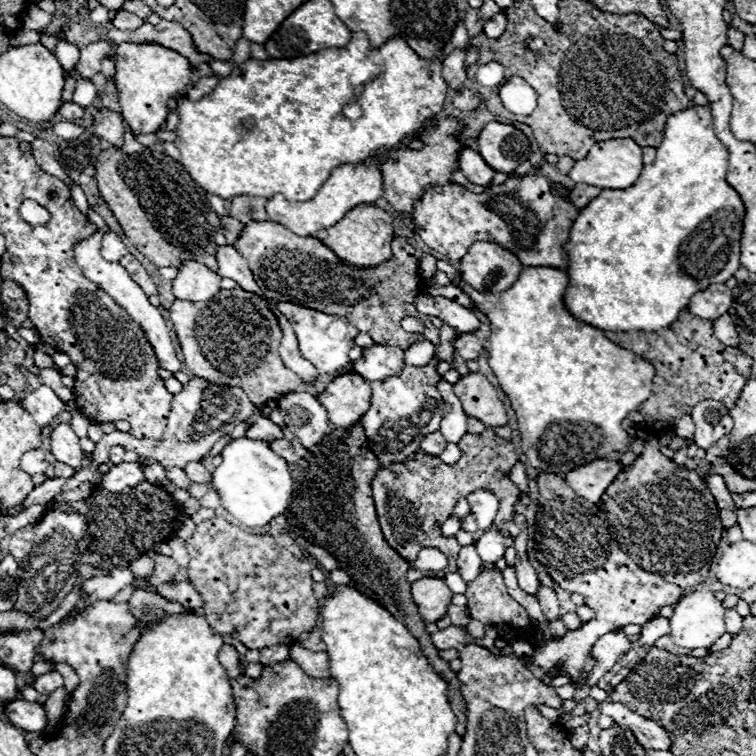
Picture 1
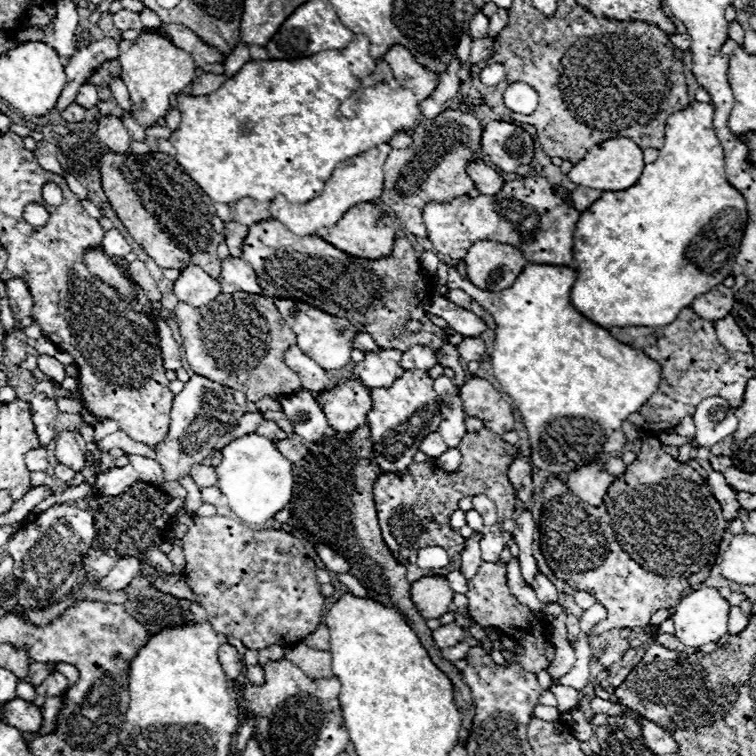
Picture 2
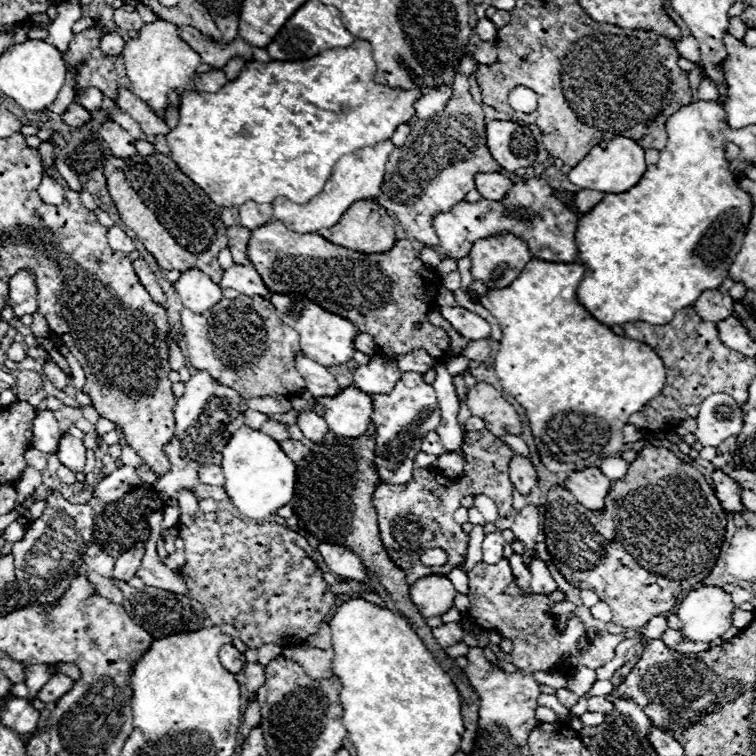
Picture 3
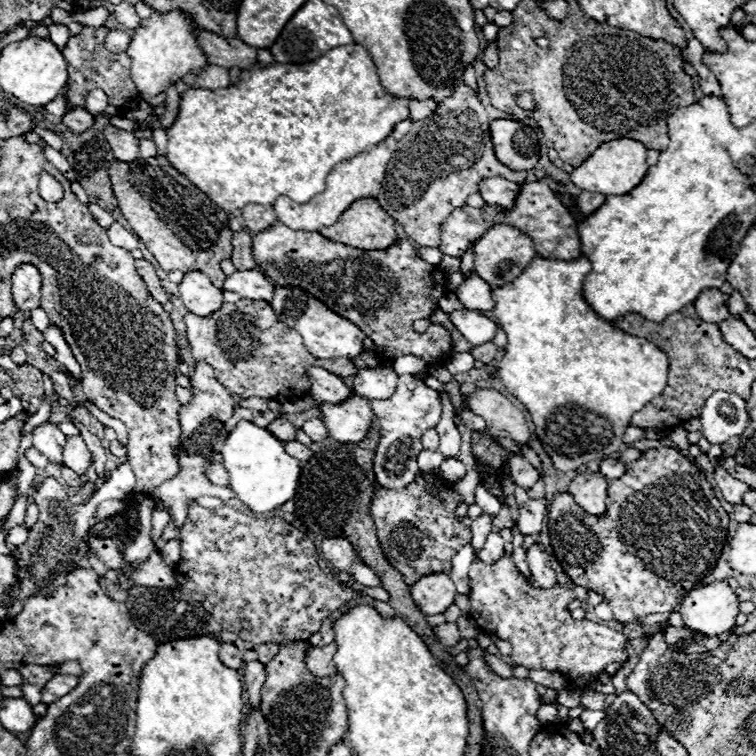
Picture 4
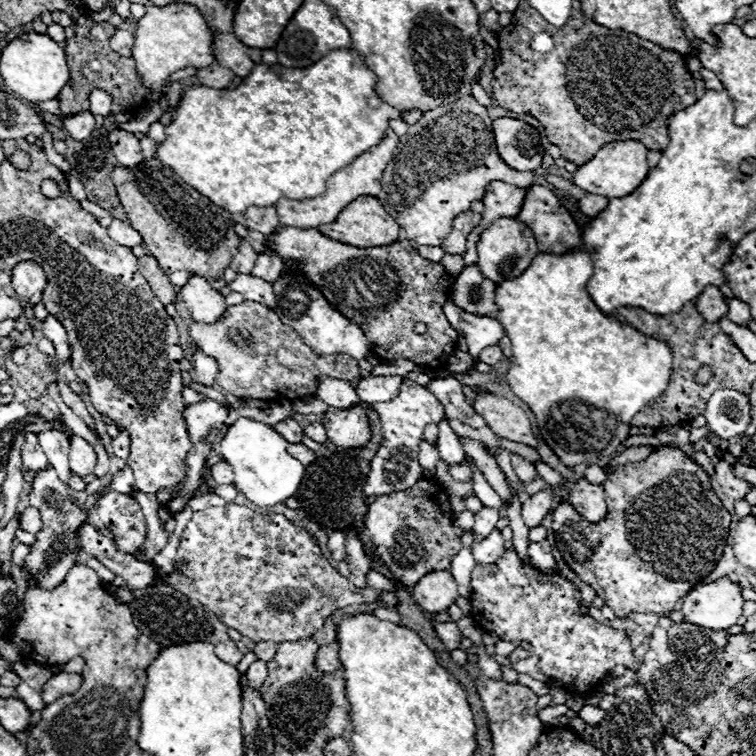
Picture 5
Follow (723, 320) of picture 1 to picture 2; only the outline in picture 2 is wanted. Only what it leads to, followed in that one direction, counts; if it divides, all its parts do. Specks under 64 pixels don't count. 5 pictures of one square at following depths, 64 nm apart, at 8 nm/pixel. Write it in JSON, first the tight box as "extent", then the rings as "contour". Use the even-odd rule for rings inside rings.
{"extent":[714,314,750,352],"contour":[[[730,314],[724,320],[716,320],[714,328],[716,328],[716,336],[724,348],[736,350],[736,352],[750,352],[748,338],[742,334],[742,330],[738,328],[738,324],[734,322],[734,318]]]}

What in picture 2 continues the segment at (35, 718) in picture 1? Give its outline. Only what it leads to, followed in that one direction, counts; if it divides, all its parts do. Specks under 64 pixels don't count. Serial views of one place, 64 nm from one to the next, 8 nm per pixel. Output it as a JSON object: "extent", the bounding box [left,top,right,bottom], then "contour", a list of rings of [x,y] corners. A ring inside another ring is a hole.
{"extent":[2,698,42,732],"contour":[[[14,698],[2,706],[2,720],[20,732],[38,732],[42,726],[42,710],[32,702]]]}

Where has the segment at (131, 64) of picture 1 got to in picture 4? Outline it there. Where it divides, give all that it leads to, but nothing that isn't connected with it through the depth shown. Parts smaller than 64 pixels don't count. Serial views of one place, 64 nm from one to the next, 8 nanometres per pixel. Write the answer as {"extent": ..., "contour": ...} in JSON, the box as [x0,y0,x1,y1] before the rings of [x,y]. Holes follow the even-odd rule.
{"extent":[126,10,208,106],"contour":[[[154,10],[152,16],[142,20],[142,24],[134,30],[126,54],[132,58],[132,80],[140,92],[140,98],[146,100],[148,104],[162,106],[166,100],[168,86],[184,78],[194,66],[202,68],[208,64],[208,58],[198,44],[194,28],[198,26],[188,18],[184,10],[172,10],[172,12]]]}

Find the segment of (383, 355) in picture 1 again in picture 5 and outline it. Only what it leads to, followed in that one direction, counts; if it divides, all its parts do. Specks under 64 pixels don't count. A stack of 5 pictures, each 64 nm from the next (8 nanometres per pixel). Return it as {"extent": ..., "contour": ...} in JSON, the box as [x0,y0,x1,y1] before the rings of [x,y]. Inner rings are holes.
{"extent":[356,376,402,406],"contour":[[[362,376],[356,384],[356,394],[368,406],[376,402],[390,402],[398,396],[402,376]]]}

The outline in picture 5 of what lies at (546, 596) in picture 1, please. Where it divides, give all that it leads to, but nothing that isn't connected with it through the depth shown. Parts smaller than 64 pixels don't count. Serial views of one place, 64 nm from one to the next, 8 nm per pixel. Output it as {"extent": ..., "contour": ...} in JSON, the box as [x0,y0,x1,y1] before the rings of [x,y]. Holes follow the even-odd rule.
{"extent":[528,540,556,572],"contour":[[[548,540],[530,542],[530,546],[528,546],[528,560],[536,568],[540,568],[542,572],[548,572],[548,570],[556,568],[556,560],[552,556],[552,546],[548,544]]]}

